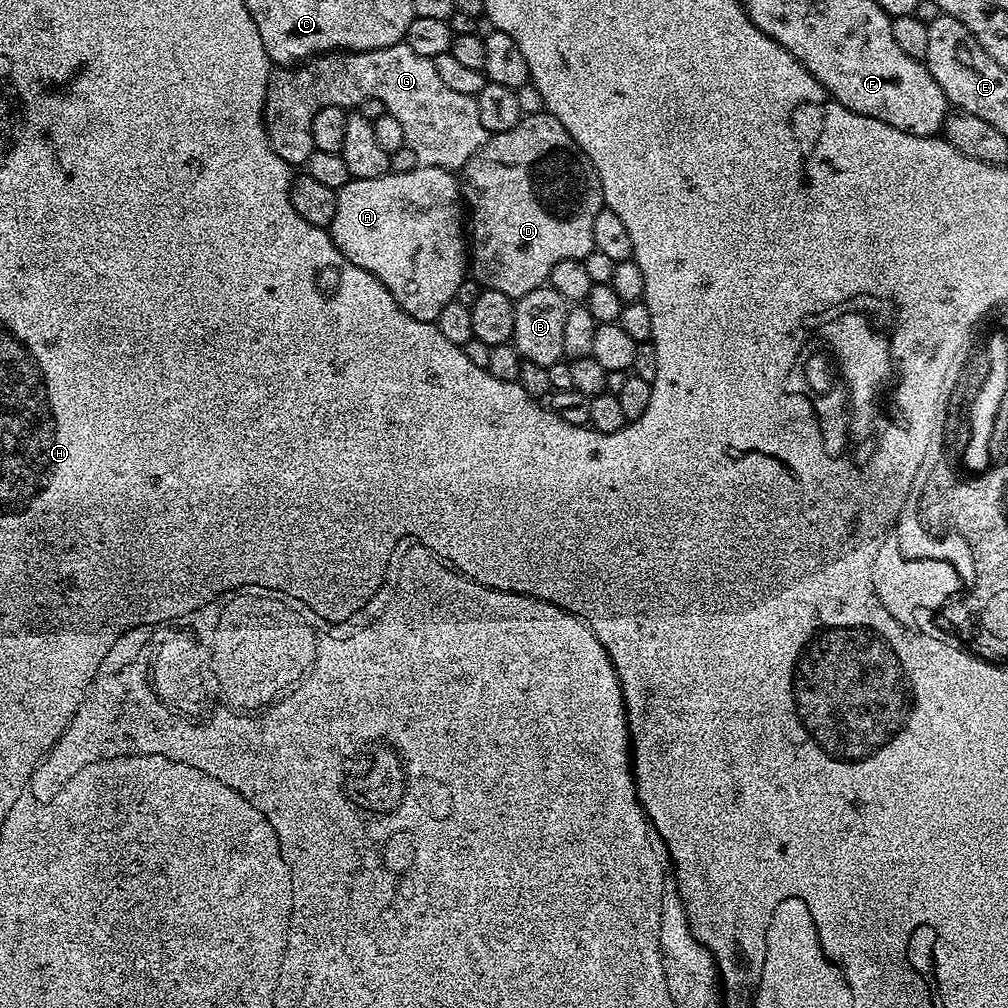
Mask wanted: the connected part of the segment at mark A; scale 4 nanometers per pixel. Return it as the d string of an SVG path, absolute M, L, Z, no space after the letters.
M419 166L410 170L409 173L389 171L388 175L379 176L378 178L362 178L361 180L349 178L346 186L336 189L336 209L334 210L334 222L330 229L330 235L332 237L332 245L347 260L354 262L354 266L374 274L374 278L378 278L378 282L382 282L382 286L386 286L386 290L390 290L394 302L402 311L413 316L415 320L421 320L427 324L435 322L438 314L442 314L442 306L446 306L451 300L456 298L458 286L462 286L462 282L465 280L466 273L470 268L470 248L466 243L466 208L462 203L462 184L458 179L457 173L447 168Z

